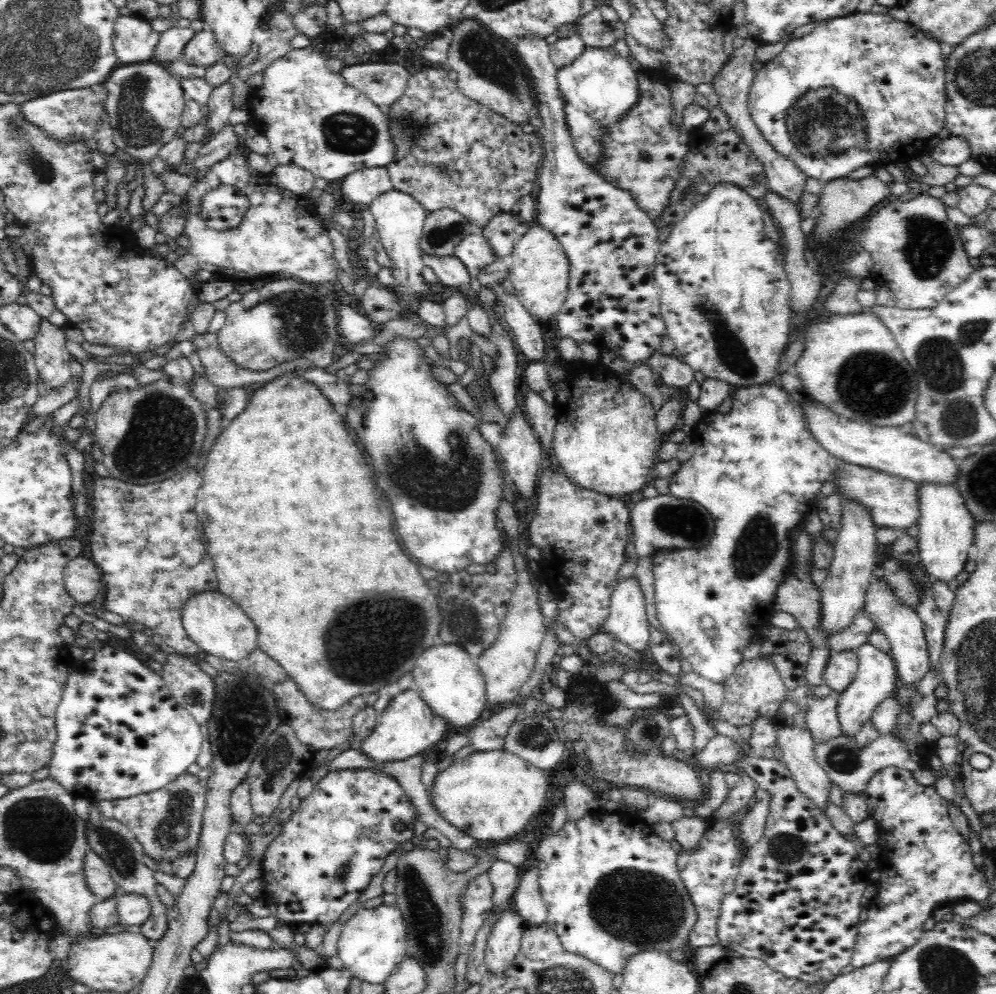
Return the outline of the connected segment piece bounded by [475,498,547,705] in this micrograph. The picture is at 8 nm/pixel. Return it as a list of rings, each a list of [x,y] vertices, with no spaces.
[[[502,498],[496,517],[502,521],[507,540],[510,542],[509,549],[514,559],[518,584],[516,584],[516,590],[508,603],[505,619],[500,625],[500,632],[494,644],[484,650],[475,660],[476,666],[484,676],[486,699],[489,705],[500,705],[503,702],[510,704],[519,696],[522,686],[532,676],[536,654],[538,654],[540,644],[546,636],[547,621],[547,618],[542,615],[536,587],[530,581],[526,568],[527,557],[518,544],[518,518],[513,504]]]

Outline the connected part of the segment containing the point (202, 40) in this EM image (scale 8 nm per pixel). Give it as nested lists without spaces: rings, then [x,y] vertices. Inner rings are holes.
[[[200,25],[182,52],[182,60],[192,66],[206,68],[216,64],[224,56],[224,49],[214,39],[214,33]]]

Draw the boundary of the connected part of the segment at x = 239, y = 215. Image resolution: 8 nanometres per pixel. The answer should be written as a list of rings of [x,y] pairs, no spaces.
[[[223,184],[204,193],[200,214],[209,229],[226,231],[239,227],[249,207],[240,189]]]

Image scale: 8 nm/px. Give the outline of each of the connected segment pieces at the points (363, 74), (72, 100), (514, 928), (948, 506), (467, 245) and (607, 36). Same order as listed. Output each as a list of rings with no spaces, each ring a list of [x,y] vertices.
[[[356,64],[342,68],[340,74],[348,86],[364,93],[376,106],[391,106],[405,91],[412,72],[406,64]]]
[[[77,88],[52,92],[52,94],[23,102],[20,104],[20,111],[22,111],[26,121],[44,129],[50,139],[56,139],[56,141],[85,141],[92,138],[96,132],[96,124],[98,124],[100,114],[104,109],[100,105],[98,94],[89,88]]]
[[[514,910],[501,912],[489,932],[485,963],[488,974],[502,974],[515,959],[521,945],[525,922]]]
[[[931,483],[918,485],[918,501],[920,501],[920,518],[918,518],[917,546],[921,555],[921,564],[934,581],[950,582],[955,578],[963,578],[964,566],[969,560],[968,552],[974,544],[974,517],[964,505],[964,499],[957,486],[942,486]]]
[[[480,232],[466,236],[464,240],[456,244],[453,255],[459,258],[466,266],[468,275],[470,275],[470,290],[479,294],[482,286],[477,278],[478,273],[480,273],[480,270],[483,268],[486,268],[486,266],[499,260],[499,258],[494,255],[494,251],[492,251],[488,239],[480,234]]]
[[[610,5],[595,7],[575,24],[584,45],[590,48],[608,48],[627,34],[626,23]]]

